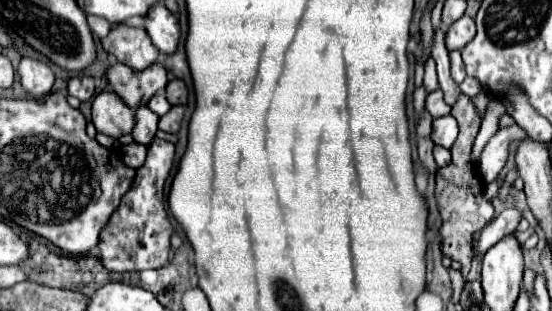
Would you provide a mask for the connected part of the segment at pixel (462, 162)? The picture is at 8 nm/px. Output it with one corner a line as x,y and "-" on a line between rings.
460,95
452,107
452,117
458,121
460,133
458,133
454,147
450,149
452,151
450,165
436,171
436,199
438,199
440,215
442,215
442,229
440,229
442,251
444,251
444,255
452,257
454,261
460,261
462,275
466,275
470,271
470,261
474,257
472,237
474,237
474,233
478,233
492,221
494,207
488,199
484,199
484,187
486,187
484,179
480,175
478,165
472,163
472,159
470,159
472,145
474,145
476,133
480,129
480,113
476,111
470,97

